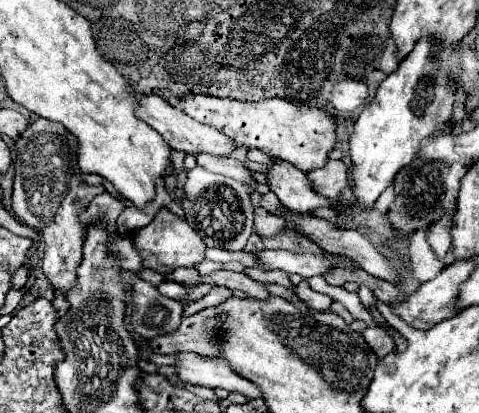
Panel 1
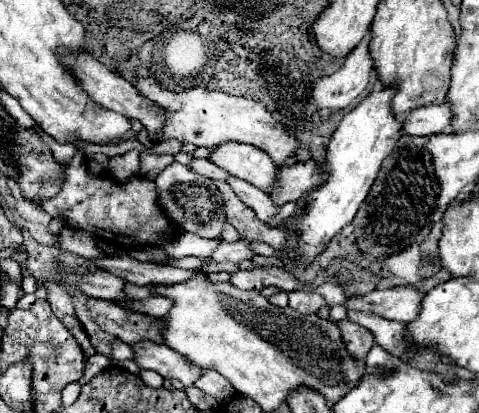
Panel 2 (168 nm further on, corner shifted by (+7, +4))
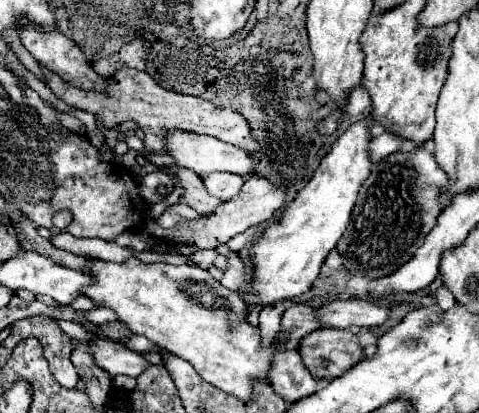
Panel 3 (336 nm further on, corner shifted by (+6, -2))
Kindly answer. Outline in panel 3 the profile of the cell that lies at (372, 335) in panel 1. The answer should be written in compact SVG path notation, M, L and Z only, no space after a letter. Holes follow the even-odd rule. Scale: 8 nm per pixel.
M321 328L301 340L303 364L313 378L343 376L357 362L363 360L363 346L349 330Z

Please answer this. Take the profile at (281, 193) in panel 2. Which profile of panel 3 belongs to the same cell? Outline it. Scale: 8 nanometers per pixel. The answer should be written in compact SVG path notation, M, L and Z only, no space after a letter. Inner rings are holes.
M253 176L243 184L243 190L239 194L239 198L233 198L229 202L225 202L221 206L221 210L217 210L217 214L213 216L205 216L203 220L193 220L193 222L181 222L179 234L175 240L163 240L169 244L189 244L189 246L197 246L197 248L215 248L219 244L225 244L229 238L245 232L247 228L255 226L255 224L263 224L267 222L279 208L283 208L285 204L285 196L287 190L269 182L263 176Z

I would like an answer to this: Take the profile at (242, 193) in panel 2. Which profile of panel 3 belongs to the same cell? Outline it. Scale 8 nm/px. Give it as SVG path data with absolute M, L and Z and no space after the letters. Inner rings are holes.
M207 174L201 178L203 178L209 194L213 194L225 202L235 198L241 192L241 186L245 182L241 176L235 176L235 174Z

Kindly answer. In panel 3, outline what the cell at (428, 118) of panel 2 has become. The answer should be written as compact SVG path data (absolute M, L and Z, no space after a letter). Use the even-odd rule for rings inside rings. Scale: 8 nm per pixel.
M385 130L381 136L375 136L375 138L373 138L373 146L369 148L373 162L379 162L381 158L397 152L403 142L405 142L405 138L393 134L393 132L389 132L389 130Z

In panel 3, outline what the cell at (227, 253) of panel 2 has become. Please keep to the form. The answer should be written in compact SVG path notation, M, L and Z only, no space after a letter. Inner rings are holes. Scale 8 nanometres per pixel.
M209 248L209 250L197 250L197 252L191 254L189 258L191 258L199 268L209 268L209 266L215 262L217 256L219 256L219 252L213 250L213 248Z

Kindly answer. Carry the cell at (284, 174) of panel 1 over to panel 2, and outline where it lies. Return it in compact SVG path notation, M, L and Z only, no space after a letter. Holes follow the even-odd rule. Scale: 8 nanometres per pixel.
M240 142L218 144L206 158L228 174L242 178L264 192L270 190L278 170L266 152Z

